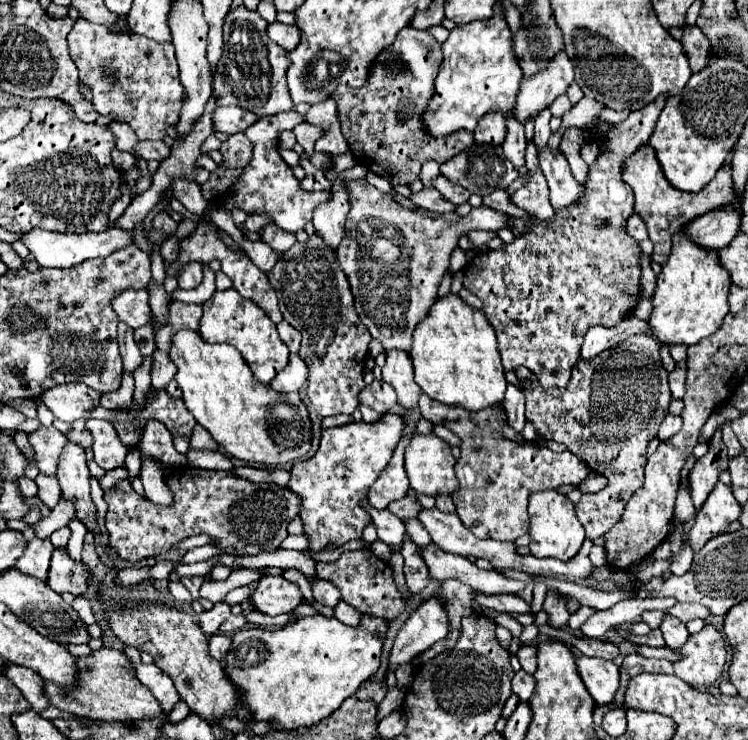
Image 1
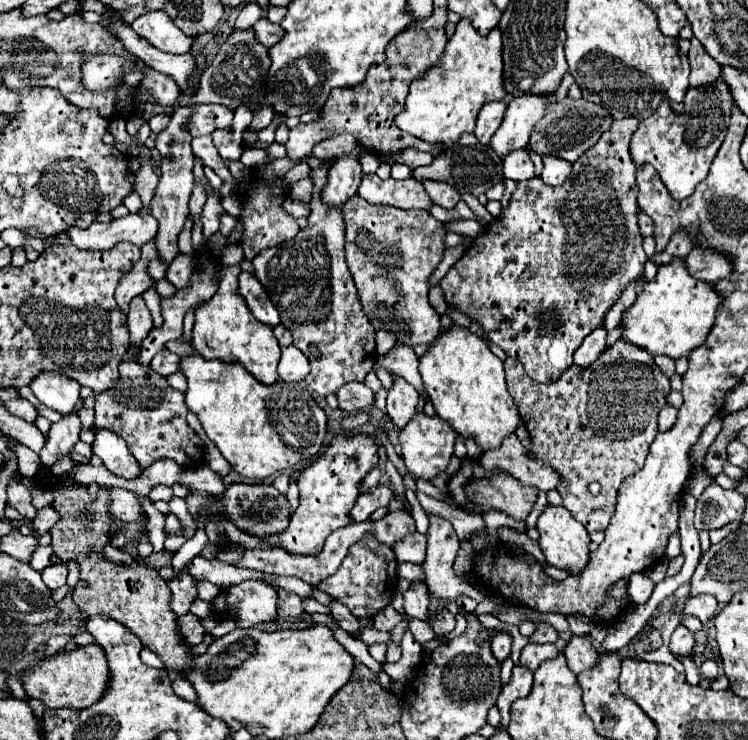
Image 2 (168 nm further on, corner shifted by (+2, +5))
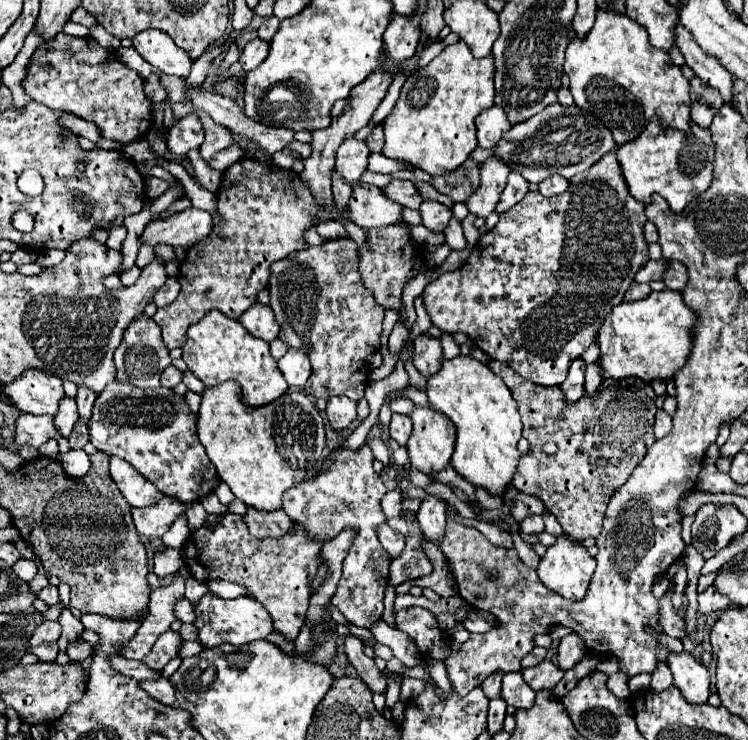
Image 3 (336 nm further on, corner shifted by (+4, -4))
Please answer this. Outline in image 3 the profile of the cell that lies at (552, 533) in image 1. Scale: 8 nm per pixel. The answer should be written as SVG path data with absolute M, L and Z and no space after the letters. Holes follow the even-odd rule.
M563 535L547 549L537 569L539 579L551 591L571 601L583 599L593 571L595 559L587 553L587 549Z

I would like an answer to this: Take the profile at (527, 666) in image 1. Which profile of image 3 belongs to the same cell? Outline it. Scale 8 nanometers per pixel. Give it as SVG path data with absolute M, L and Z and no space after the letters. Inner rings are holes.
M541 661L535 667L527 667L527 669L521 671L521 675L523 675L525 683L533 691L553 689L563 679L563 671L555 663L551 663L551 661Z

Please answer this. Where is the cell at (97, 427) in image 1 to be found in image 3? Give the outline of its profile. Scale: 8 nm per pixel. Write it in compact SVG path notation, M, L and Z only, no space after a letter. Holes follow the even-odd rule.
M111 457L109 463L111 463L111 467L109 467L111 477L131 507L155 505L163 497L153 487L153 483L143 479L143 475L139 475L127 461L123 461L119 457Z

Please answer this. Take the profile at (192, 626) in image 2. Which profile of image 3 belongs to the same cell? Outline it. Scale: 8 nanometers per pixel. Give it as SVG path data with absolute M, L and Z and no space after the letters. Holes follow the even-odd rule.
M169 629L169 631L165 631L165 633L157 639L155 647L151 649L151 653L147 655L147 659L143 659L143 661L145 661L151 669L161 671L171 659L179 657L179 649L181 649L181 645L183 645L181 633Z

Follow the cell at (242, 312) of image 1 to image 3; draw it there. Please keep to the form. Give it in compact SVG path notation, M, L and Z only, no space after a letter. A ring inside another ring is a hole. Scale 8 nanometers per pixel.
M209 311L199 323L189 327L187 343L183 345L183 361L207 387L219 385L227 379L237 379L243 399L249 405L271 403L289 387L283 375L277 371L277 363L269 353L269 345L245 331L237 319L231 319L221 311Z

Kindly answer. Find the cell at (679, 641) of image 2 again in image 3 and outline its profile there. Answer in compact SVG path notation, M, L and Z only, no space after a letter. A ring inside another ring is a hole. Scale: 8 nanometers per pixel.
M669 651L667 663L673 671L673 683L683 697L691 703L705 703L709 697L709 673L705 665L687 651Z

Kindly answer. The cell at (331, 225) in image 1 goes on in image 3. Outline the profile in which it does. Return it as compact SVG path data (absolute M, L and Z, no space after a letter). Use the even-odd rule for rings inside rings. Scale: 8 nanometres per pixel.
M349 135L337 151L337 163L335 163L337 175L349 185L359 183L363 171L367 169L367 157L369 151L365 141L357 141L353 135Z

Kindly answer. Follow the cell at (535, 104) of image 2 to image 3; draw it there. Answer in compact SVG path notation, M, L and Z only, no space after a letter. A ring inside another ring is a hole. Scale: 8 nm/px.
M491 155L489 159L485 159L481 167L479 191L475 191L475 195L471 195L471 199L465 203L469 211L475 213L477 217L487 217L497 205L509 173L511 173L511 167L501 157Z

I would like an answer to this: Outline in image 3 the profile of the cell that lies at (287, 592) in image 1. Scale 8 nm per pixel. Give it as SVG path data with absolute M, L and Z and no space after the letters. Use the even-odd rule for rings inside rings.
M207 593L195 607L195 627L199 629L199 641L205 647L217 647L221 643L231 645L245 645L255 639L265 639L273 631L271 615L267 615L267 609L259 605L257 599L251 599L247 595L237 599L221 599L213 593Z

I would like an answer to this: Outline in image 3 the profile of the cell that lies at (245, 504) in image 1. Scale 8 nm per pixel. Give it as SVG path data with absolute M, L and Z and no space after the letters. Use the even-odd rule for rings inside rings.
M247 507L247 513L243 515L243 523L247 523L249 533L257 539L267 537L283 537L287 531L291 531L291 517L277 509L277 511L257 511L255 507Z

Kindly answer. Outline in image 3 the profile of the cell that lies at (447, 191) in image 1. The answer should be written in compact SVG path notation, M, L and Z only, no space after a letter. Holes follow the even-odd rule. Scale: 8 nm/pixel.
M425 199L421 203L419 213L423 217L423 225L431 231L443 231L447 227L449 219L453 217L453 211L447 205L433 201L433 199Z

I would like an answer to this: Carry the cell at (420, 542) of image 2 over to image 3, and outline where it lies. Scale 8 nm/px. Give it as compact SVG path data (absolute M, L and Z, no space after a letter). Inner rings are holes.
M383 523L379 527L379 541L383 545L383 549L391 555L391 557L399 557L405 549L405 539L403 535L399 535L397 531L393 531L391 527L387 527L387 523Z

